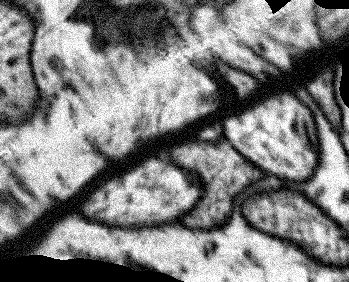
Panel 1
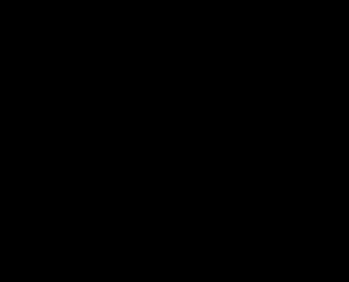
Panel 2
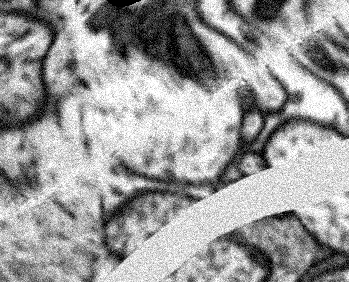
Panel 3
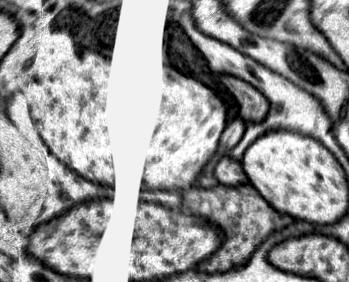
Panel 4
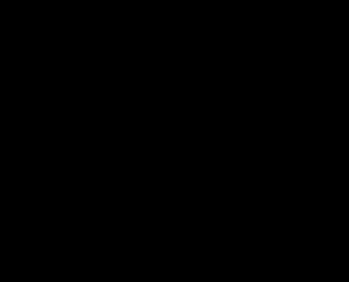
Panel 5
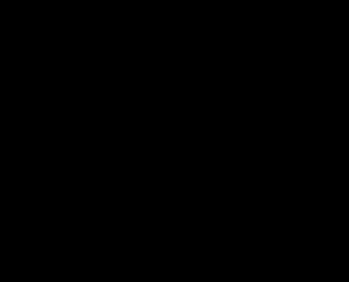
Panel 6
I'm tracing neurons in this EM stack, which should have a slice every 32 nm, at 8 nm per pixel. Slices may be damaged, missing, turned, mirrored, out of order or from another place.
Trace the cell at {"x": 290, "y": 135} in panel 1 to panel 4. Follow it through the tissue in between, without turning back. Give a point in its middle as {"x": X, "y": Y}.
{"x": 302, "y": 178}

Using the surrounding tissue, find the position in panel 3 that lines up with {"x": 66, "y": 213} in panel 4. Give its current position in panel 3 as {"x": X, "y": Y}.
{"x": 125, "y": 208}

